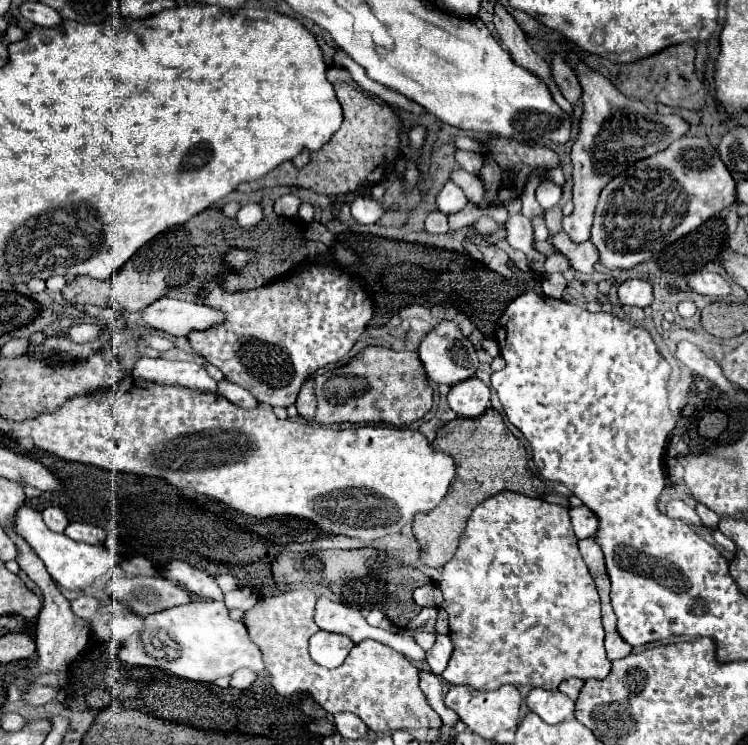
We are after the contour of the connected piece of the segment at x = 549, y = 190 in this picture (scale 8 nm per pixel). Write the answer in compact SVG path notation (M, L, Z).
M542 181L536 189L536 199L544 209L554 207L560 201L560 197L562 197L562 187L550 181Z

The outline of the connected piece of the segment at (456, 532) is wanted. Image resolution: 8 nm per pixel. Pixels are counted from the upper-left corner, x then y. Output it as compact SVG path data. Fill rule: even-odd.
M488 409L478 419L454 419L438 431L432 447L454 459L456 477L444 501L434 511L416 515L412 523L414 537L420 543L420 561L428 567L444 567L452 559L452 553L458 547L458 537L464 533L464 525L480 501L504 489L530 497L544 495L544 483L540 479L530 479L532 473L526 467L526 449L520 449L520 441L506 429L500 413L494 409Z

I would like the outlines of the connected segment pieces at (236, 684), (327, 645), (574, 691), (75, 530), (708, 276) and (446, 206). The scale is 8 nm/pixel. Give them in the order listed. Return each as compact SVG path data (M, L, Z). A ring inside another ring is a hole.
M238 669L238 671L232 675L230 685L232 685L234 689L246 689L246 687L250 687L250 685L254 683L254 679L256 679L256 673L252 673L250 669Z
M316 631L310 637L310 657L322 667L340 667L352 647L354 643L340 633Z
M568 679L568 681L562 681L560 685L558 685L558 689L562 691L562 693L566 693L570 699L576 699L578 697L578 693L580 693L580 689L582 689L582 685L584 685L584 681L582 679Z
M70 523L64 529L64 535L76 541L82 541L82 543L92 543L92 545L102 543L102 529L90 523Z
M700 271L700 273L688 275L688 279L690 279L690 287L698 293L704 293L704 295L728 295L730 293L728 281L718 273Z
M448 181L438 194L436 203L438 209L448 215L455 213L466 205L466 195L464 195L464 191L456 183Z

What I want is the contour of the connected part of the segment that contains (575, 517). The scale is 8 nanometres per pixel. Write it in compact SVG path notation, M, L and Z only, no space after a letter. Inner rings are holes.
M572 507L570 509L570 521L574 527L574 533L578 539L586 539L592 537L598 529L598 519L596 515L588 509L588 507Z

